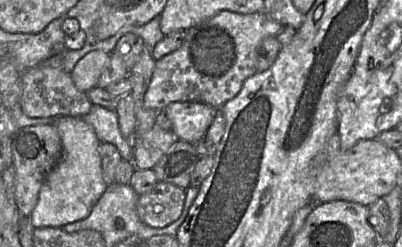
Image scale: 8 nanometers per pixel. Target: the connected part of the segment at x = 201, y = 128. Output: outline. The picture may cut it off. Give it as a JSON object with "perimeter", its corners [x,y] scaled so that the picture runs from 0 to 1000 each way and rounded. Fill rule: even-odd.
{"perimeter":[[[440,409],[405,441],[445,563],[500,583],[540,441],[490,409]]]}

